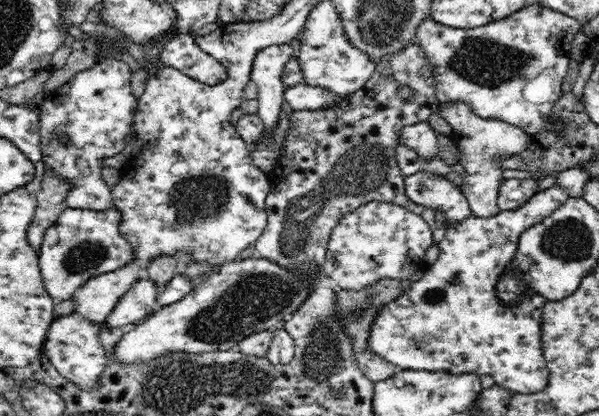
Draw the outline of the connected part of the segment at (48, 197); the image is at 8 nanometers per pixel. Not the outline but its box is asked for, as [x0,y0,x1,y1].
[27,163,68,252]

